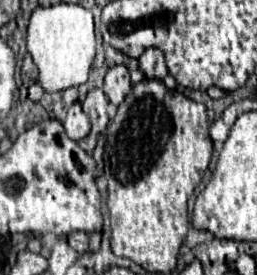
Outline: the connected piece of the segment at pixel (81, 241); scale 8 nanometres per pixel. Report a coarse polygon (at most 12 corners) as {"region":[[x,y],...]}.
{"region":[[82,231],[68,237],[68,245],[82,255],[88,249],[88,235]]}

